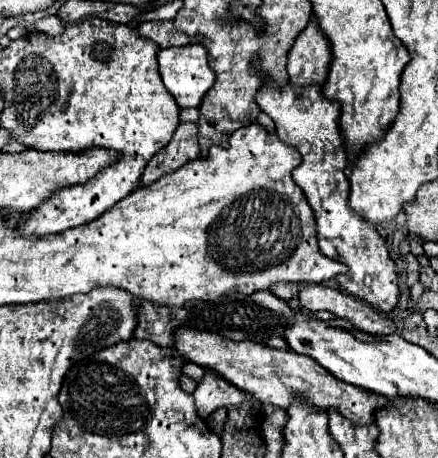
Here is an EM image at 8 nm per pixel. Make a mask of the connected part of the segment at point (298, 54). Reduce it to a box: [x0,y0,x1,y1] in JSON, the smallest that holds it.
[289,16,331,86]

